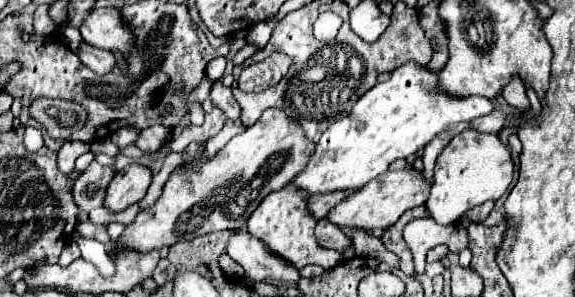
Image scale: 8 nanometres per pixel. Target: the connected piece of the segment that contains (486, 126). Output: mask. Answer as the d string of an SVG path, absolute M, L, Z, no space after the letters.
M495 110L489 114L489 116L483 116L481 120L473 120L471 122L471 126L475 128L475 130L481 130L481 132L493 132L493 134L497 134L501 128L503 128L503 124L505 124L505 114L495 114Z

